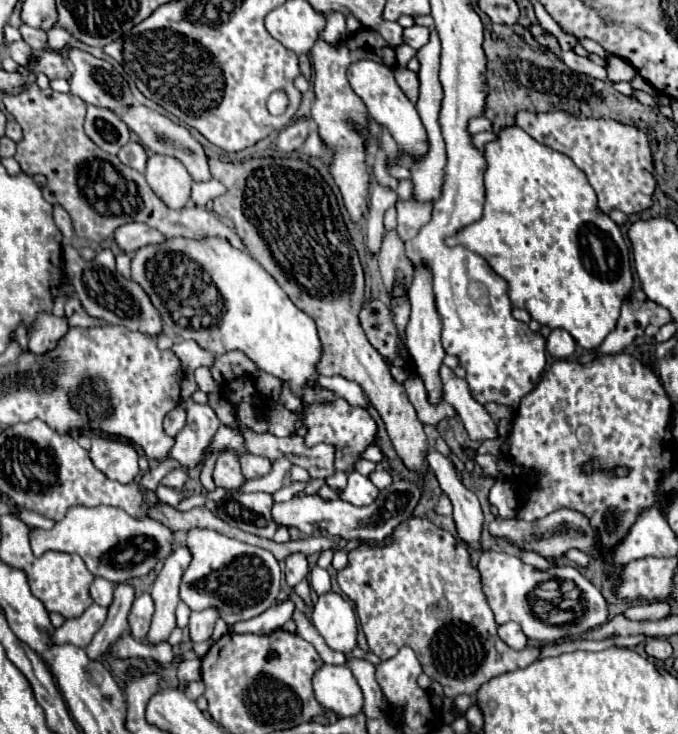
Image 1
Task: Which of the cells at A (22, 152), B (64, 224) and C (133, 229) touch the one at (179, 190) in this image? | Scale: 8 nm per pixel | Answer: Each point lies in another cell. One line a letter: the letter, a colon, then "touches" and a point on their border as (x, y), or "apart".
A: touches (161, 198)
B: apart
C: apart

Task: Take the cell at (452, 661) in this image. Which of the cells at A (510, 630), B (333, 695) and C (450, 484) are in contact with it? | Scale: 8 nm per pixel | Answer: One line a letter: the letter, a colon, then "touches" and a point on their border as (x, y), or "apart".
A: touches (506, 642)
B: apart
C: touches (466, 543)

